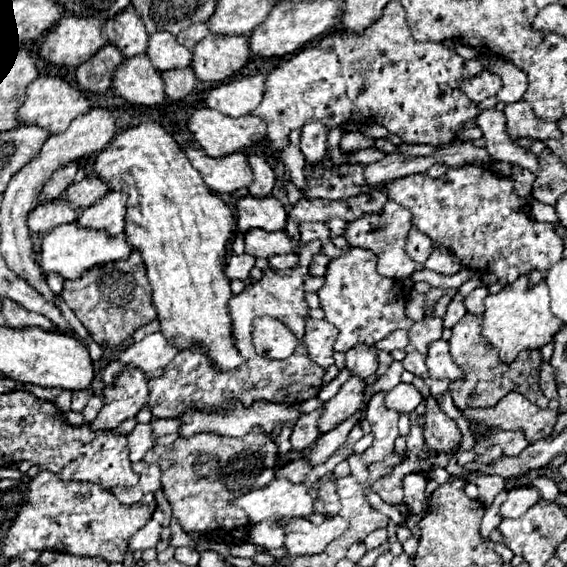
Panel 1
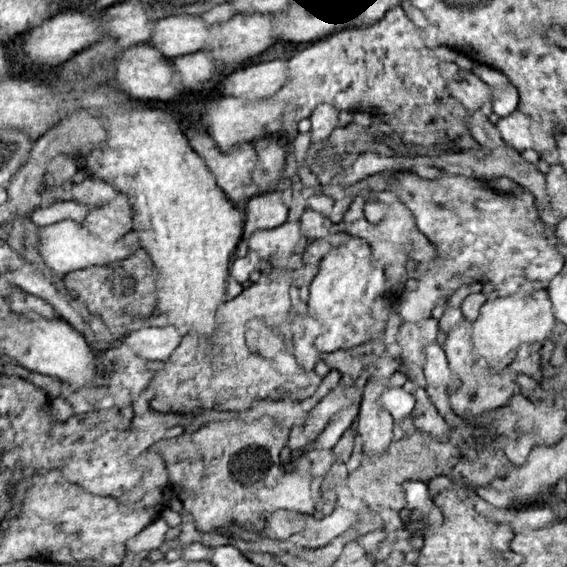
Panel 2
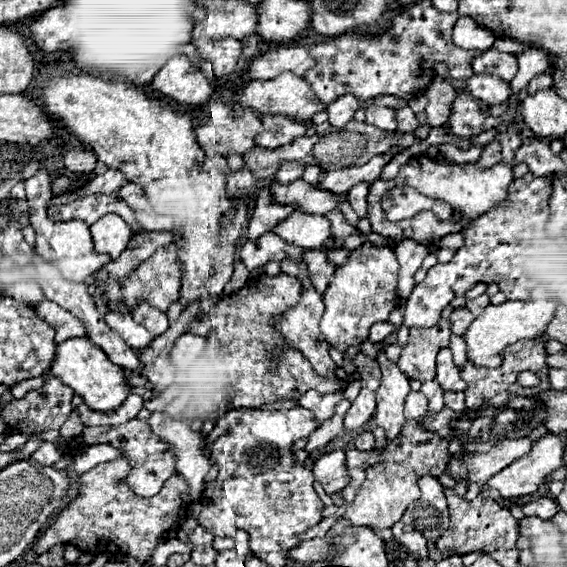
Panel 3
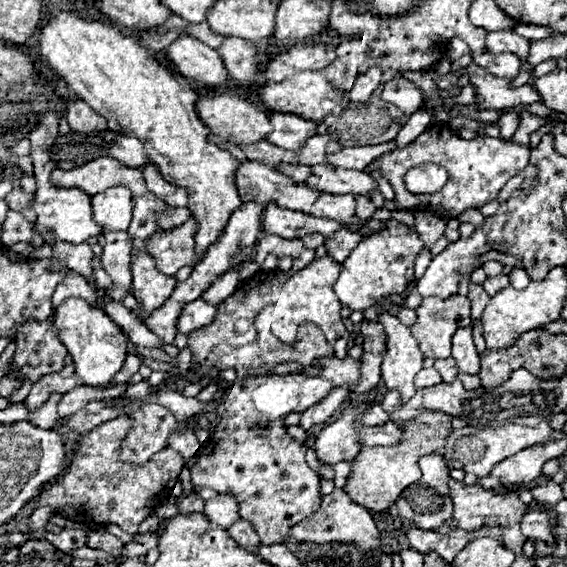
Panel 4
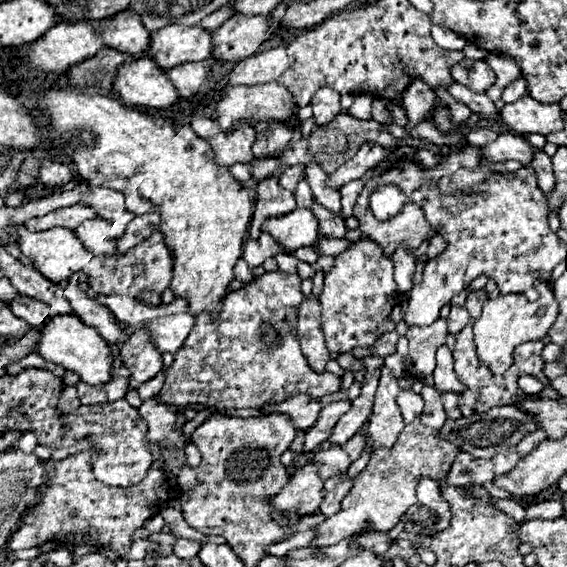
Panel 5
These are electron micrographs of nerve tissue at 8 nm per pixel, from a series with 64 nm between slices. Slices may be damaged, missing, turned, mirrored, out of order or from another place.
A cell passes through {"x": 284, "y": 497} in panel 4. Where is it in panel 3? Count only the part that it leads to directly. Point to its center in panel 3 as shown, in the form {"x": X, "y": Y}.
{"x": 254, "y": 484}

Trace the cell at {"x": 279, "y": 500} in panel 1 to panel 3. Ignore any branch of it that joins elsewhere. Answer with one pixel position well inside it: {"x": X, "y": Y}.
{"x": 331, "y": 472}

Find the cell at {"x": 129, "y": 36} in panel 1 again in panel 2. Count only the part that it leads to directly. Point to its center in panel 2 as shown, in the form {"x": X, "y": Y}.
{"x": 128, "y": 21}

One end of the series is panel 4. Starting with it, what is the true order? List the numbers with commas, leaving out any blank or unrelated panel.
4, 3, 5, 2, 1

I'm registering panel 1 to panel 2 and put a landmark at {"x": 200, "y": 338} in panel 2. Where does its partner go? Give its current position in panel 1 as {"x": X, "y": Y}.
{"x": 204, "y": 341}

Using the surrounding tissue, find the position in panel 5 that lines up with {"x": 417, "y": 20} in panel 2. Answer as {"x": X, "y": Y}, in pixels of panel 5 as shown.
{"x": 420, "y": 4}

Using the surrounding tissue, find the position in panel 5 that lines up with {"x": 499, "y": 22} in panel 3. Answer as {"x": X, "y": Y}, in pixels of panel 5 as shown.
{"x": 471, "y": 28}

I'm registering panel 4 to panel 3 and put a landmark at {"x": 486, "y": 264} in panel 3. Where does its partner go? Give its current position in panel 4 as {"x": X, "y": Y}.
{"x": 506, "y": 239}

